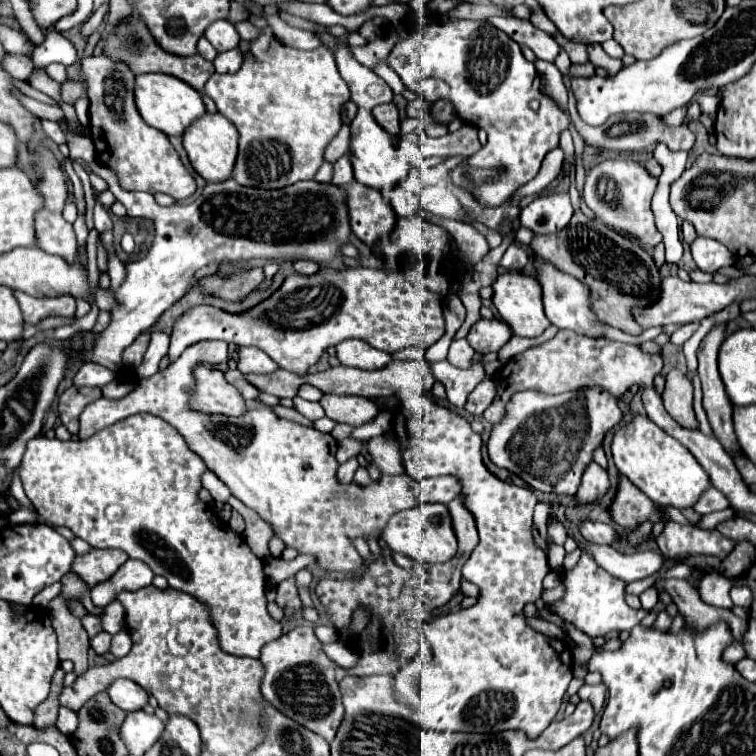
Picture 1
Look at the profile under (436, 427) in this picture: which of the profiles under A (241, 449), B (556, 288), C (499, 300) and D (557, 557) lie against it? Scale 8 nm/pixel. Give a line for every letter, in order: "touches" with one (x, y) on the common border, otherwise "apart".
A: touches (436, 476)
B: apart
C: apart
D: touches (547, 561)

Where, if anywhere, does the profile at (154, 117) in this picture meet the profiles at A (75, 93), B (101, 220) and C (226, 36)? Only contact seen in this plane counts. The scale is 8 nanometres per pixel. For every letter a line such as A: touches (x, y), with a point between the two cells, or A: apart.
A: apart
B: apart
C: apart

